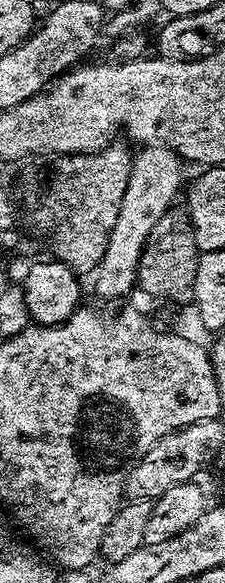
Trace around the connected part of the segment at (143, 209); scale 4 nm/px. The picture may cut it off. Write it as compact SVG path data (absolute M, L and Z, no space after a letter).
M158 144L140 148L138 152L134 154L131 163L125 199L121 199L121 215L117 215L117 224L109 235L105 255L101 263L97 263L95 270L85 277L86 288L88 285L92 295L103 301L127 297L131 288L136 288L141 251L149 239L149 231L153 231L153 227L157 227L157 219L161 219L161 215L165 215L176 204L175 196L178 193L180 196L185 185L184 162L171 149Z

